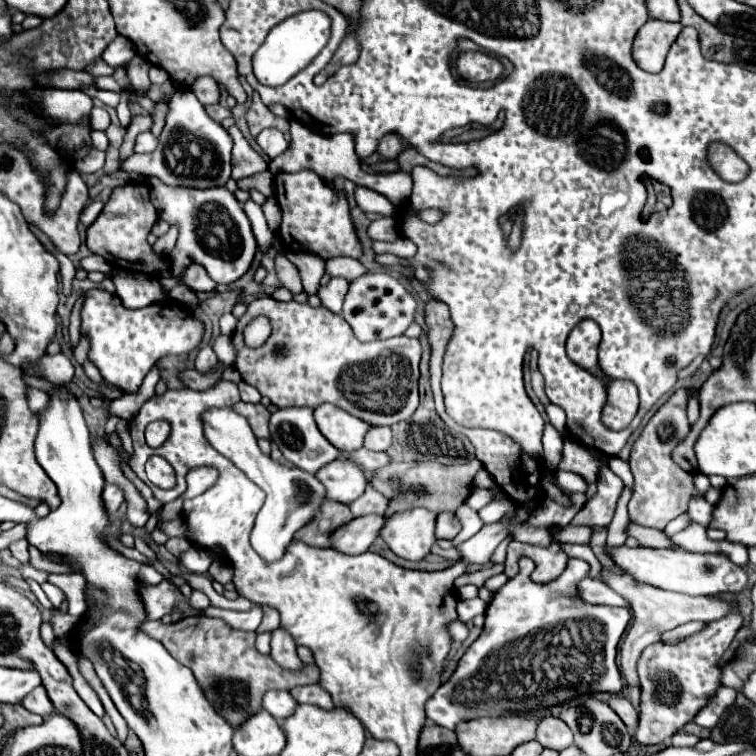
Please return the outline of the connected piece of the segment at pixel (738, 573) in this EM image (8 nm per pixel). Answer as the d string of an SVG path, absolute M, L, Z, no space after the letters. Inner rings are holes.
M627 545L619 549L607 549L607 553L617 565L621 565L637 581L649 583L665 591L677 591L685 595L721 595L721 593L737 595L749 587L747 571L733 565L725 555L715 555L715 553L701 555L701 553L689 553L689 551L649 549L649 547L631 549Z

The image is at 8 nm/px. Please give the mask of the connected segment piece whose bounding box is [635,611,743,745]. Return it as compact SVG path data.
M733 611L729 617L709 623L707 629L703 629L701 633L695 633L685 641L677 643L677 647L669 647L667 643L655 643L643 651L637 665L641 683L641 709L639 725L635 729L635 739L641 745L669 743L671 735L681 731L683 725L693 721L697 711L707 705L715 689L721 685L719 661L725 657L741 623L741 613Z

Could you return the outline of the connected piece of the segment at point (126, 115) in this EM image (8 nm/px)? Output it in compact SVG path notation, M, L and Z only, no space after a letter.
M121 93L121 103L117 105L117 115L119 115L121 127L127 129L129 123L131 123L131 113L129 113L129 93Z

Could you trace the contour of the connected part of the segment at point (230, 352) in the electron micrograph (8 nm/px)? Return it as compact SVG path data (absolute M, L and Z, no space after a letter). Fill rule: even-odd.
M219 335L215 339L215 343L213 343L213 351L215 351L215 355L219 357L221 363L233 365L233 361L235 361L235 349L231 345L231 337L229 335Z

